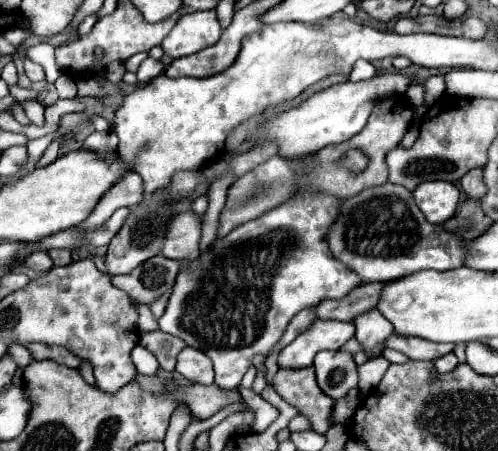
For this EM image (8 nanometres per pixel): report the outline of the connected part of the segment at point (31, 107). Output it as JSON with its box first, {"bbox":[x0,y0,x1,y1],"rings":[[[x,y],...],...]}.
{"bbox":[22,99,45,126],"rings":[[[36,99],[26,100],[22,102],[22,107],[32,124],[38,126],[42,126],[44,124],[45,107],[40,102]]]}

